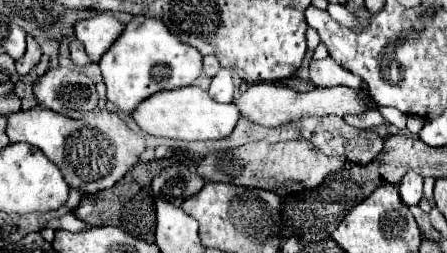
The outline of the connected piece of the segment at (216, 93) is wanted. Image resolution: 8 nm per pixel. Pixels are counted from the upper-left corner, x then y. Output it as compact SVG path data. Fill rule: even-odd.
M221 69L211 79L209 95L219 103L231 103L235 99L235 83L233 83L233 75L229 69Z

